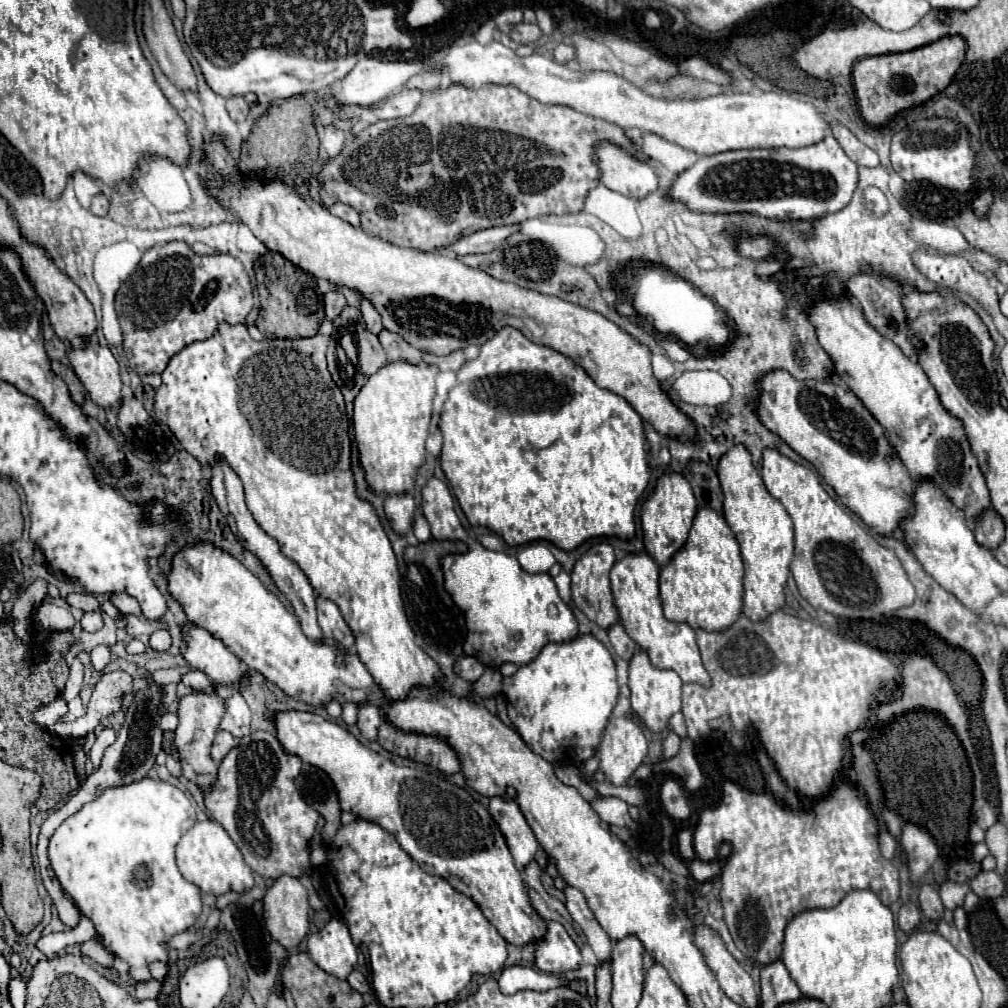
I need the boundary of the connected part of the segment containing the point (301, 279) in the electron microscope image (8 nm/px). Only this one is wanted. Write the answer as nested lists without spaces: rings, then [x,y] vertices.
[[[267,251],[255,261],[255,279],[257,279],[257,293],[259,293],[259,303],[261,303],[259,317],[257,317],[257,329],[265,337],[299,339],[299,337],[313,337],[319,331],[319,325],[323,321],[323,311],[321,311],[323,295],[319,293],[317,281],[313,275],[301,271],[299,267],[283,259],[279,253]]]

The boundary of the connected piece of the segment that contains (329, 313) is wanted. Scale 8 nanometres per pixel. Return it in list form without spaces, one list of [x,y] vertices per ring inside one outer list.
[[[331,291],[331,293],[327,293],[327,295],[325,295],[325,317],[327,317],[329,321],[337,319],[345,305],[347,305],[347,301],[345,301],[345,297],[343,297],[341,291]]]

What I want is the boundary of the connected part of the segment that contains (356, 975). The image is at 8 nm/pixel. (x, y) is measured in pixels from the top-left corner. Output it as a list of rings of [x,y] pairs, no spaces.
[[[353,969],[353,971],[349,973],[347,983],[349,983],[355,991],[359,991],[359,993],[367,993],[367,991],[371,991],[371,989],[369,989],[367,979],[365,979],[365,977],[363,977],[363,973],[361,973],[361,971],[357,971],[357,969]]]

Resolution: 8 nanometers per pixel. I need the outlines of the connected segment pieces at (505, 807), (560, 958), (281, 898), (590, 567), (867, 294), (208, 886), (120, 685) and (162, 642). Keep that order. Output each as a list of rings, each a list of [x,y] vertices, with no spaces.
[[[493,797],[489,803],[489,813],[499,825],[507,847],[515,859],[515,865],[519,871],[525,869],[529,861],[533,861],[533,855],[539,847],[531,827],[527,825],[519,805],[515,801],[503,801],[501,797]]]
[[[547,921],[547,933],[537,939],[535,965],[543,973],[565,973],[581,965],[579,947],[571,941],[565,927],[557,921]]]
[[[283,875],[279,877],[263,899],[265,909],[265,927],[271,933],[271,939],[281,943],[285,949],[297,947],[309,931],[309,903],[307,903],[307,889],[301,885],[299,879]]]
[[[599,543],[599,545],[593,545],[581,559],[577,559],[573,573],[571,573],[573,603],[587,615],[587,619],[597,623],[601,629],[609,629],[619,623],[619,613],[613,605],[613,593],[611,593],[611,585],[609,585],[609,571],[615,561],[617,559],[615,559],[613,547],[609,543]]]
[[[859,273],[851,277],[851,281],[847,281],[847,293],[861,305],[861,311],[873,329],[877,329],[885,339],[893,341],[909,359],[915,359],[919,355],[923,341],[913,341],[907,335],[907,313],[903,307],[903,297],[899,293],[899,287],[891,279],[879,279],[875,275]]]
[[[213,819],[197,821],[181,837],[181,841],[177,845],[177,867],[187,881],[195,883],[203,893],[211,893],[215,897],[219,897],[227,891],[243,893],[253,887],[251,867],[243,861],[241,851],[233,843],[233,839],[227,835],[227,831]]]
[[[105,671],[93,689],[91,701],[87,705],[87,713],[75,723],[57,723],[49,727],[49,731],[57,733],[63,739],[85,737],[87,733],[93,733],[93,729],[99,725],[101,719],[117,711],[119,707],[117,699],[127,691],[133,691],[133,679],[125,671]]]
[[[161,629],[161,631],[155,631],[149,639],[149,645],[155,649],[155,651],[167,651],[171,647],[171,635],[169,631]]]

